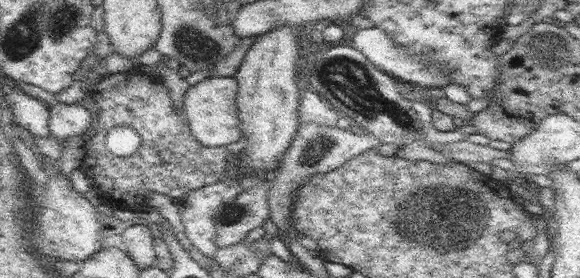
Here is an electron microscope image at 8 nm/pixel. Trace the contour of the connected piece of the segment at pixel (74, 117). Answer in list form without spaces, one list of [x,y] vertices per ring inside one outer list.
[[[58,103],[49,106],[50,136],[58,141],[89,132],[92,118],[90,112],[81,105]]]

